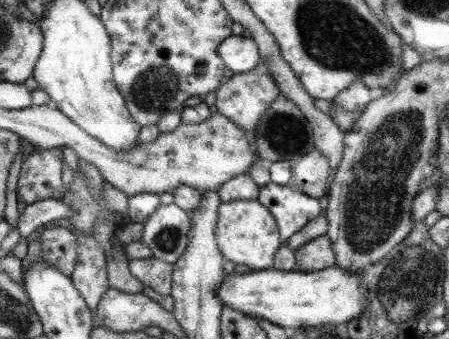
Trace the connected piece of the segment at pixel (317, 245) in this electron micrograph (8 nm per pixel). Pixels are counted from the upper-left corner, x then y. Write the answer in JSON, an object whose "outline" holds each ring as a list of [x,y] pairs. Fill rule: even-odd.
{"outline":[[[322,235],[305,242],[294,250],[295,270],[313,272],[335,265],[335,253],[327,235]]]}

